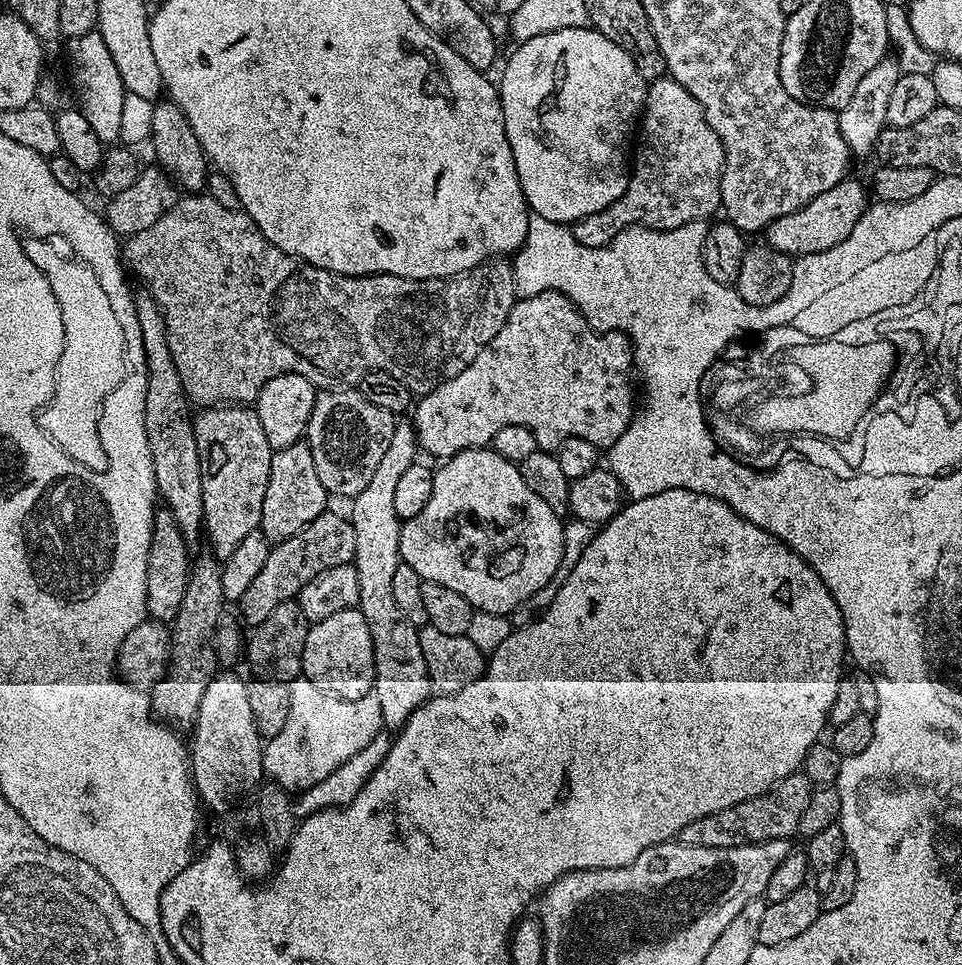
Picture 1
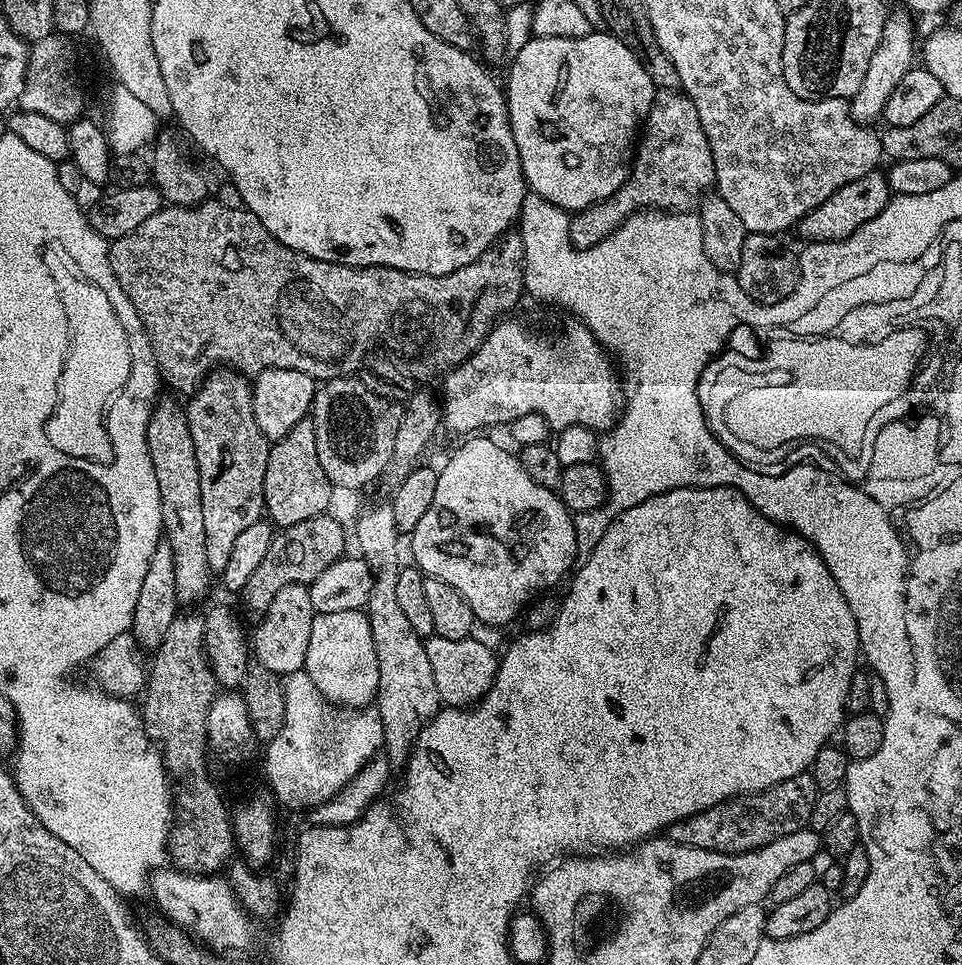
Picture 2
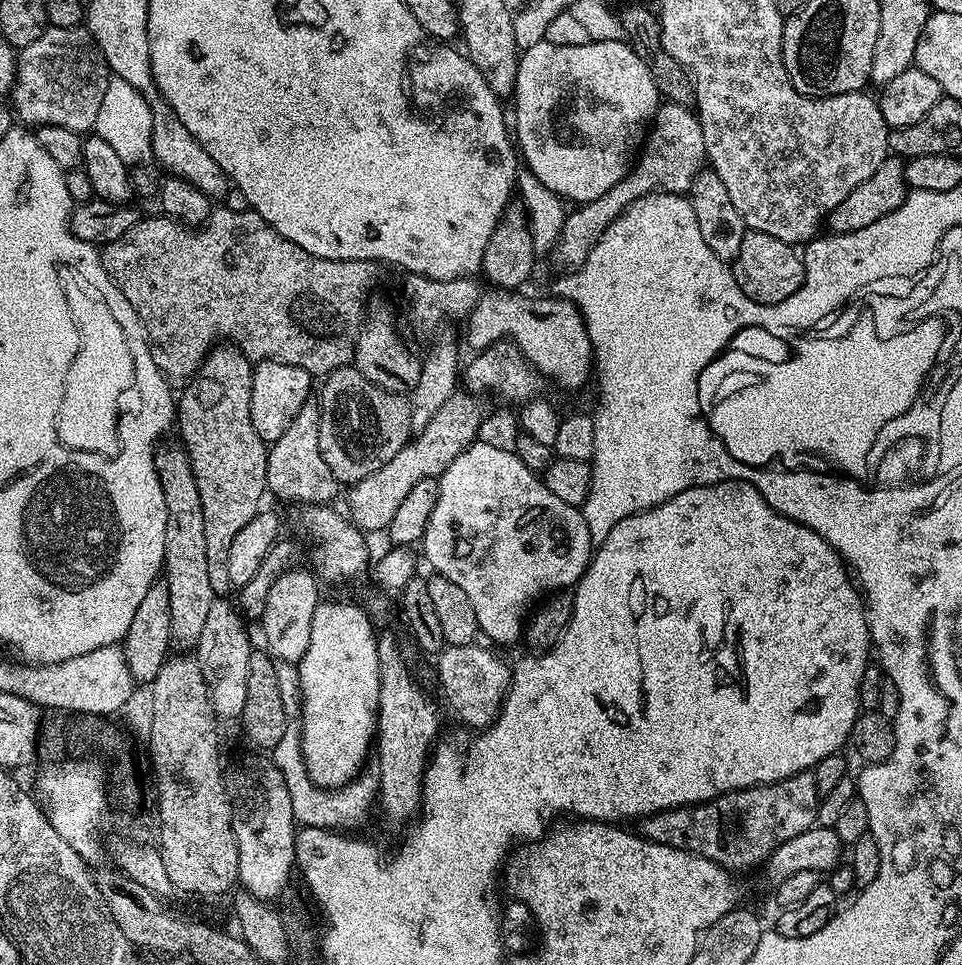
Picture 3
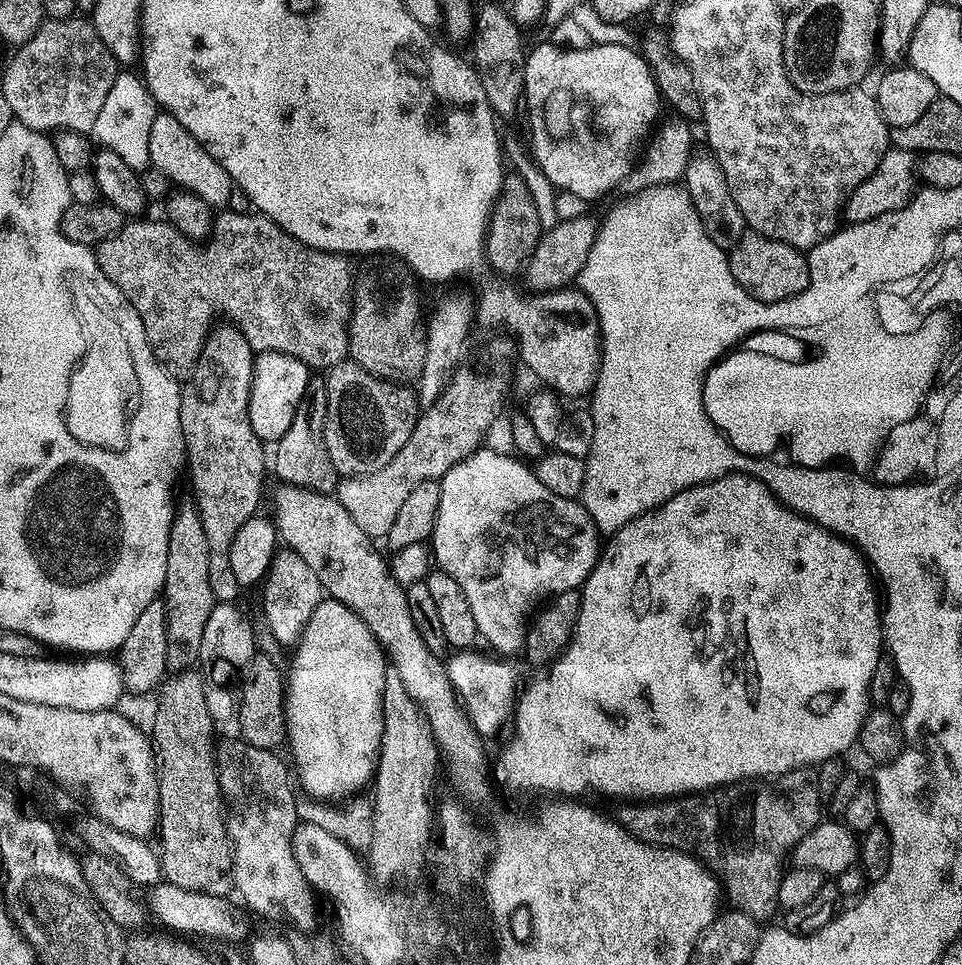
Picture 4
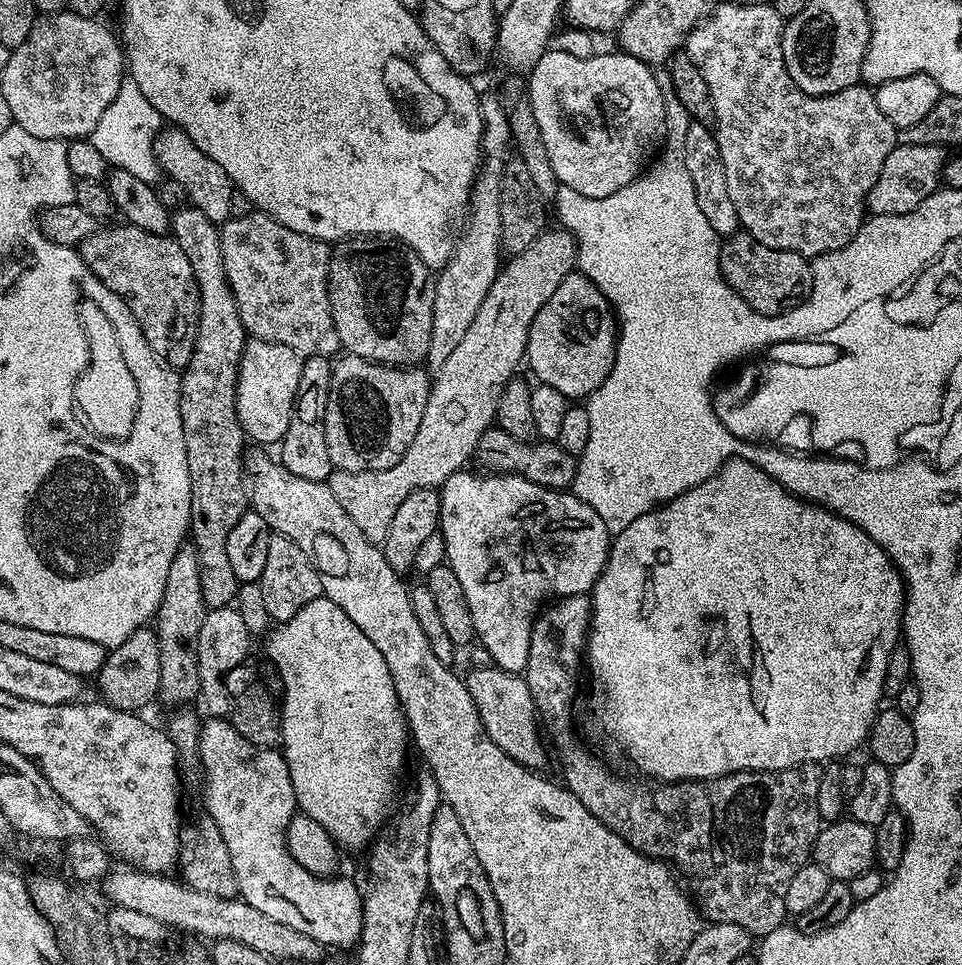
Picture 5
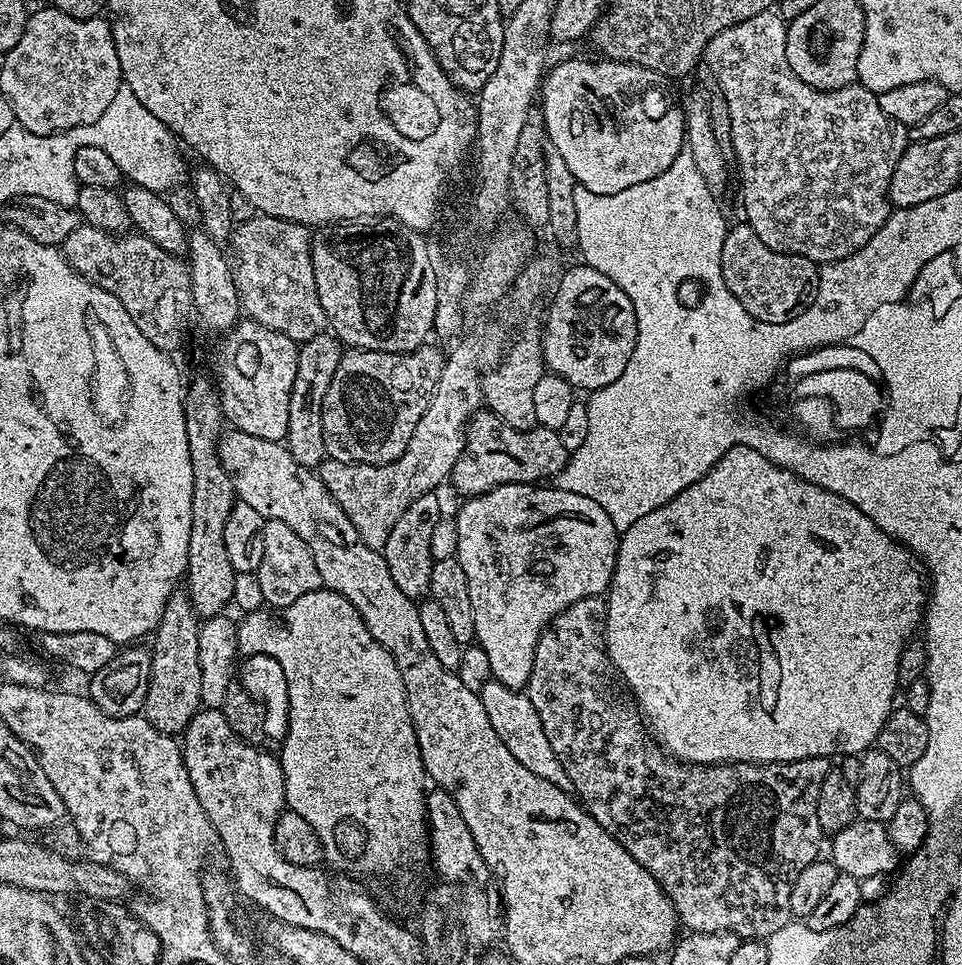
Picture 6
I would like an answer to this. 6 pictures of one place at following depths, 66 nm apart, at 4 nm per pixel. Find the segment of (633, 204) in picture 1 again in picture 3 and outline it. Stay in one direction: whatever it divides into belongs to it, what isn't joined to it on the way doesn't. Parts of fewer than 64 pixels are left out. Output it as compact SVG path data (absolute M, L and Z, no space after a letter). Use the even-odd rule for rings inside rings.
M661 103L656 109L654 123L635 157L634 167L615 186L606 190L602 198L594 198L588 204L573 207L573 212L565 220L563 217L554 245L557 258L565 264L565 269L581 268L590 250L598 246L605 230L638 198L648 196L651 192L687 193L705 164L704 139L699 115L692 108Z

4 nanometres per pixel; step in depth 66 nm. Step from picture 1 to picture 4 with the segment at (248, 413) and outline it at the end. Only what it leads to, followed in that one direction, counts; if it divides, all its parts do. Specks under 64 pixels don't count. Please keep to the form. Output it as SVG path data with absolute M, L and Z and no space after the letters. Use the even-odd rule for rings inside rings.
M224 322L224 325L213 327L209 331L208 336L204 340L204 345L200 351L200 357L196 359L195 364L190 369L192 377L182 384L180 394L180 413L182 414L182 434L184 435L184 454L186 457L186 476L192 479L192 496L191 499L196 505L196 513L202 518L202 530L206 532L206 546L210 548L210 590L216 595L217 601L232 602L237 598L236 595L242 592L240 583L234 578L234 569L230 566L230 542L234 542L234 534L242 527L242 522L246 522L252 516L257 515L260 504L260 483L264 480L264 464L266 468L266 456L264 460L265 445L258 438L258 434L254 434L254 430L250 426L250 418L248 417L248 399L250 398L250 390L252 389L252 362L254 353L250 342L240 333L240 329L231 323Z

